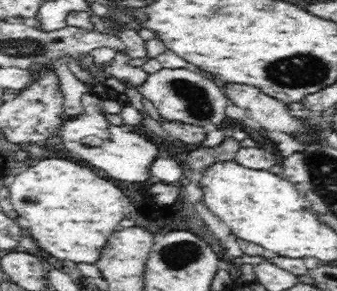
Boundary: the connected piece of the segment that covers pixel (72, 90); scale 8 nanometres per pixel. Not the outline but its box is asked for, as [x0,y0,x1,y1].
[48,62,86,118]

